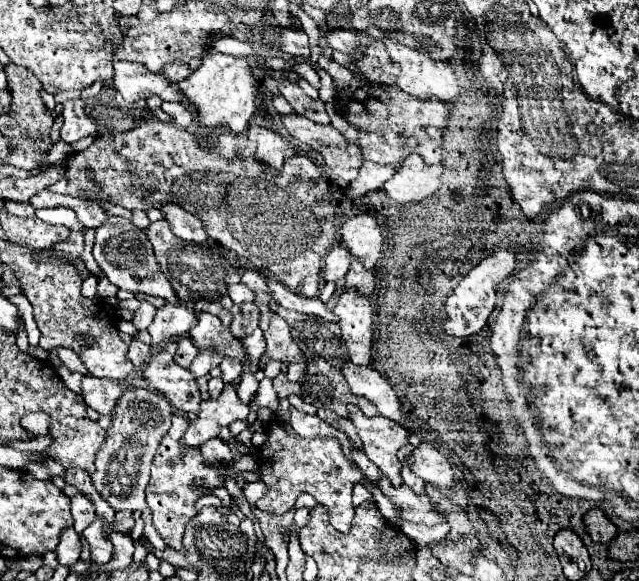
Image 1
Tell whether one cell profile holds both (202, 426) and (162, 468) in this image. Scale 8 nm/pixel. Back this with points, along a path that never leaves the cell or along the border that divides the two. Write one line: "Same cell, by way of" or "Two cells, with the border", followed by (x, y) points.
Two cells, with the border (189, 422), (188, 429), (187, 431), (185, 431), (183, 438), (179, 439), (180, 456), (184, 457), (186, 455), (186, 452), (190, 448), (200, 448)

